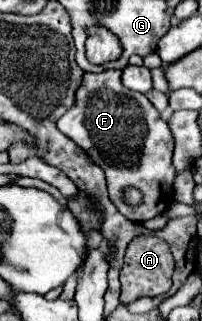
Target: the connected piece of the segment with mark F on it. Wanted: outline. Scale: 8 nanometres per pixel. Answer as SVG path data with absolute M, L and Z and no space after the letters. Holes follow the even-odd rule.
M121 70L83 74L81 86L75 94L75 104L57 120L57 128L79 148L83 148L97 166L103 168L107 176L109 198L125 218L145 222L163 214L173 202L175 168L171 164L171 130L141 92L127 90L121 84ZM123 186L139 188L145 196L143 204L135 208L123 204Z

